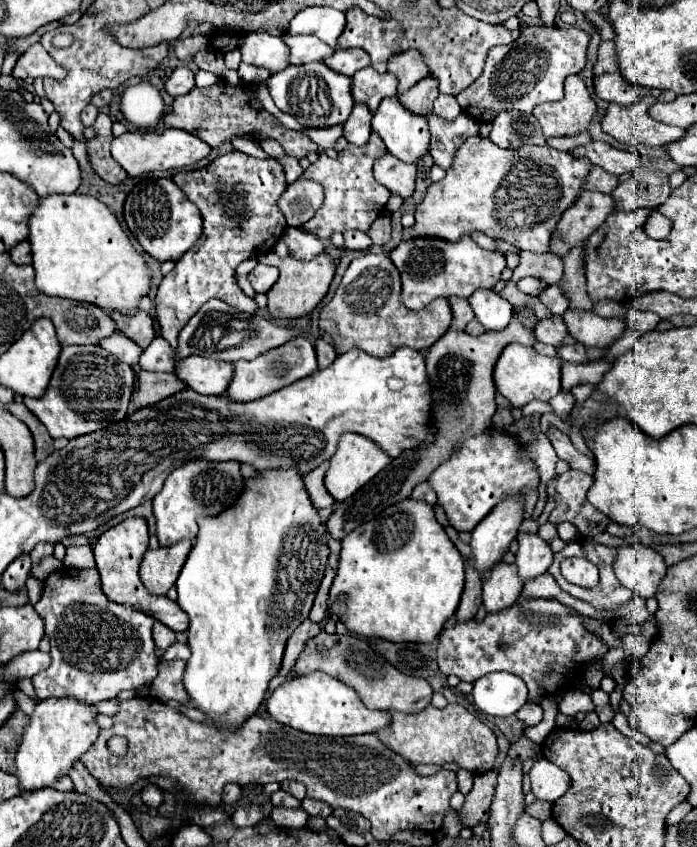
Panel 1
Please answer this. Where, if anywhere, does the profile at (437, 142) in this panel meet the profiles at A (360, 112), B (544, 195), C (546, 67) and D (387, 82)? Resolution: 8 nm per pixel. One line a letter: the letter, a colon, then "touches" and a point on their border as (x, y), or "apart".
A: apart
B: touches (466, 140)
C: touches (471, 116)
D: apart

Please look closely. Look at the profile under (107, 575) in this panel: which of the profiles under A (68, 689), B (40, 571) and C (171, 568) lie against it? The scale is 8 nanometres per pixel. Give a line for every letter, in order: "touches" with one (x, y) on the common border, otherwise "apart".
A: touches (120, 603)
B: apart
C: touches (141, 580)

